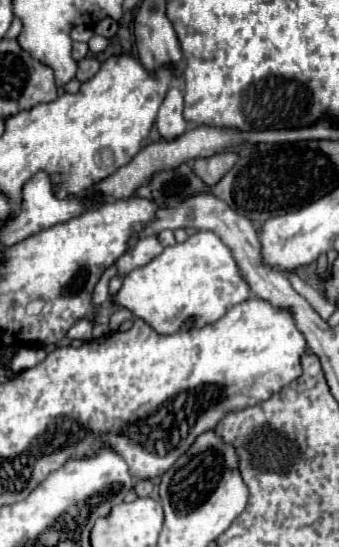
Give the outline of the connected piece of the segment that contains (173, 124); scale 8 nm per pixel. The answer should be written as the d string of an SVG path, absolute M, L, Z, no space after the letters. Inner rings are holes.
M173 85L167 91L155 125L157 125L159 133L161 133L161 137L169 139L169 141L177 139L179 135L185 133L187 123L183 119L183 93L181 93L181 89L177 85Z

